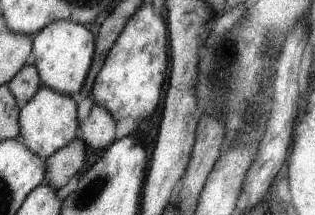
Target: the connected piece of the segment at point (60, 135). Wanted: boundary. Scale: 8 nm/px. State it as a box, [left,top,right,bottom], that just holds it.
[19,84,78,160]

